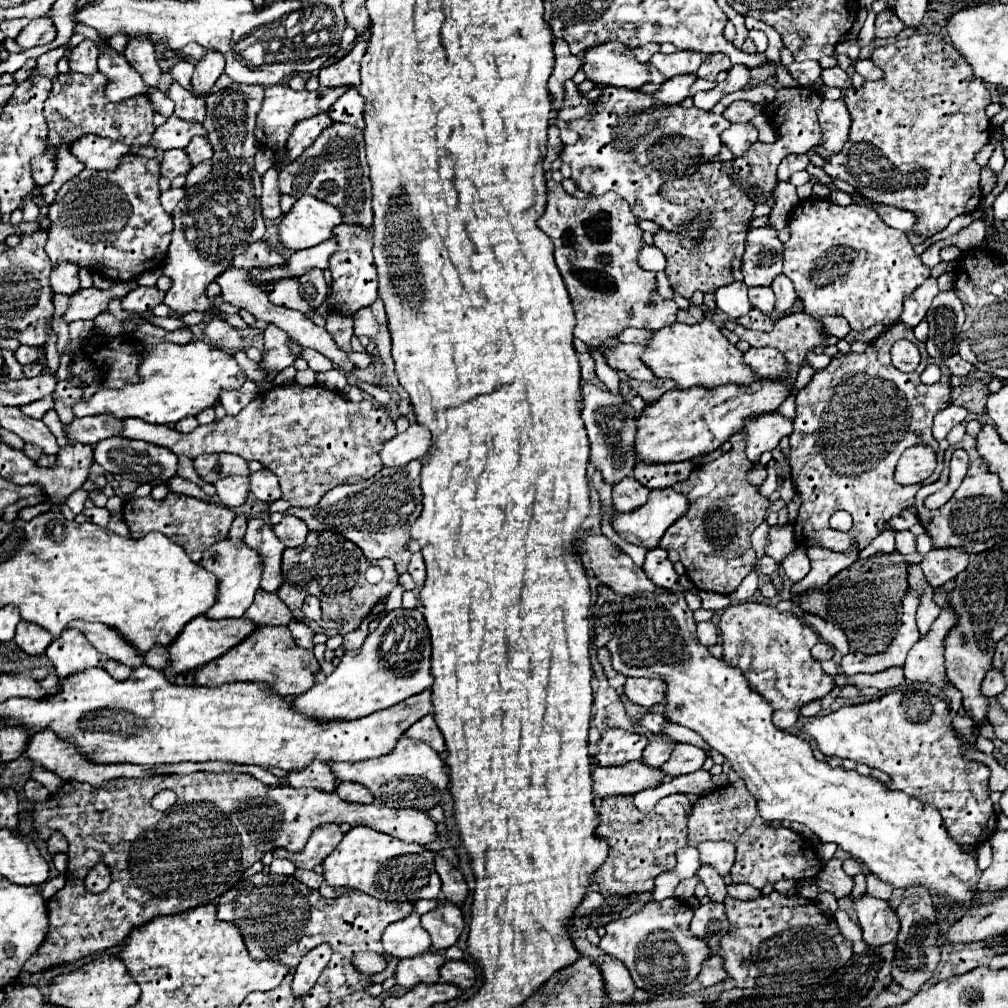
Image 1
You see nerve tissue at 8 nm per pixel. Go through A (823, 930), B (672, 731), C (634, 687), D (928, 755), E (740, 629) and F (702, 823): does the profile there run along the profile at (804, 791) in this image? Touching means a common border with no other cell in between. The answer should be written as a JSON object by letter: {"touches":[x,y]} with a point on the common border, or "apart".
{"A":"apart","B":{"touches":[692,730]},"C":{"touches":[656,678]},"D":{"touches":[934,806]},"E":{"touches":[760,696]},"F":{"touches":[756,800]}}

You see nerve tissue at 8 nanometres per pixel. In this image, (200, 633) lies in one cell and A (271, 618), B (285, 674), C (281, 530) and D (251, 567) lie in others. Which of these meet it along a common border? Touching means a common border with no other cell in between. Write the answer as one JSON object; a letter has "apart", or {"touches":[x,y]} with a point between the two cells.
{"A":{"touches":[251,620]},"B":{"touches":[227,650]},"C":"apart","D":{"touches":[222,618]}}

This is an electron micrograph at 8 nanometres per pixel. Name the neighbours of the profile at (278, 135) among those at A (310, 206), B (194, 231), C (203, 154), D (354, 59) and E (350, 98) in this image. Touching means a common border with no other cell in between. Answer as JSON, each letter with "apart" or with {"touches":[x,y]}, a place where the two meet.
{"A":"apart","B":{"touches":[255,136]},"C":"apart","D":{"touches":[333,87]},"E":{"touches":[337,98]}}

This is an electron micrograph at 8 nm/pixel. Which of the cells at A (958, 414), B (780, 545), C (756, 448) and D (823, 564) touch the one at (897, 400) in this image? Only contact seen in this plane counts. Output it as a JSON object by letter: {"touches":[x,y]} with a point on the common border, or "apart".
{"A":{"touches":[933,420]},"B":{"touches":[794,535]},"C":{"touches":[793,427]},"D":{"touches":[827,548]}}

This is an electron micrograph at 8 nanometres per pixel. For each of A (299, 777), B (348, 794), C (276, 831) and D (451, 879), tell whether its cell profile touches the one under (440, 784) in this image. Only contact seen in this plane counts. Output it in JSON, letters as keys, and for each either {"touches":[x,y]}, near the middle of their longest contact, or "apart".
{"A":{"touches":[333,771]},"B":{"touches":[364,786]},"C":{"touches":[400,808]},"D":"apart"}

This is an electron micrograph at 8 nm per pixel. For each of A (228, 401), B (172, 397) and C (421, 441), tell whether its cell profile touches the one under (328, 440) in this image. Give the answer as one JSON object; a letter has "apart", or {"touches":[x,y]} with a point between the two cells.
{"A":{"touches":[244,407]},"B":{"touches":[146,421]},"C":{"touches":[382,447]}}

